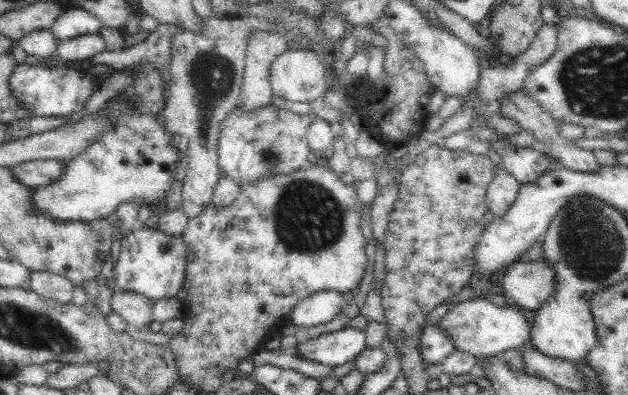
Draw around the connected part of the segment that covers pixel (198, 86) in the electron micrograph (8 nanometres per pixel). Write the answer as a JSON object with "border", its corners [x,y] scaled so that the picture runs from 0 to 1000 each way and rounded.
{"border":[[[346,41],[325,48],[328,78],[307,86],[285,78],[271,99],[272,167],[269,248],[263,266],[263,324],[269,339],[285,339],[301,354],[298,397],[301,418],[290,468],[290,537],[299,552],[318,547],[336,519],[341,478],[354,435],[349,428],[347,347],[350,306],[379,268],[387,185],[395,78],[398,73],[432,78],[438,63],[412,41]]]}

